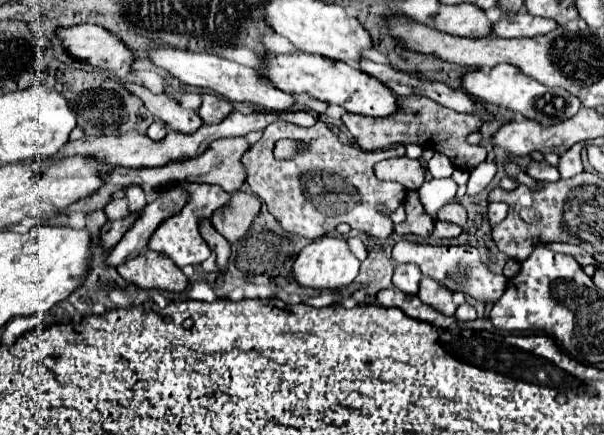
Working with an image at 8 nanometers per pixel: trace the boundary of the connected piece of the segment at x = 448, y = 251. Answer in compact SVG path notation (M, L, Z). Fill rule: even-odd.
M397 241L393 247L393 259L397 263L413 263L421 269L425 277L433 277L443 287L449 287L453 293L461 291L465 297L473 297L483 303L495 303L505 287L507 279L505 275L495 275L489 271L489 267L481 261L481 255L471 245L453 245L453 247L439 247L439 245L423 245L423 243L411 243L411 241Z

